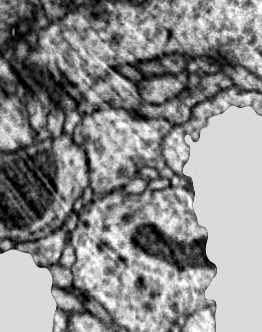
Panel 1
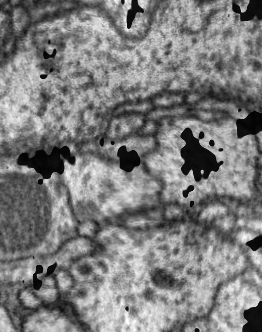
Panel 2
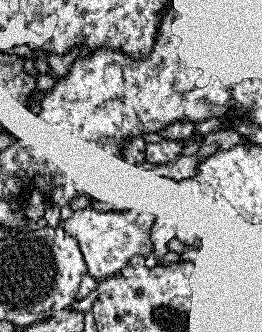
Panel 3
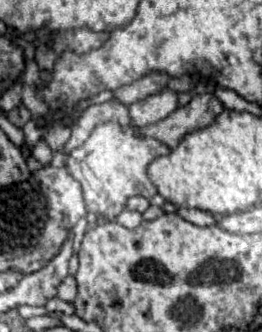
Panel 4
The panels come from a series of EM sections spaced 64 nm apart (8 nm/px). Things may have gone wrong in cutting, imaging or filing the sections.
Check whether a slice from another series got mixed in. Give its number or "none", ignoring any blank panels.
none

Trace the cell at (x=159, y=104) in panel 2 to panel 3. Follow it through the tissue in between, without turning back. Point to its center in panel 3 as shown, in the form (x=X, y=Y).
(x=177, y=132)

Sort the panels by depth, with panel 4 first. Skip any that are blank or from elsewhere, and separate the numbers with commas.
4, 1, 3, 2

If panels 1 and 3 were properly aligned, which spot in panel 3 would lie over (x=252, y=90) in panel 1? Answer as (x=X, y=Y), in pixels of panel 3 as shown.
(x=261, y=149)

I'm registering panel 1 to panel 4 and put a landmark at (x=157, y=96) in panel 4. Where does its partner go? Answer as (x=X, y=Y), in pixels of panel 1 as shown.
(x=172, y=72)

